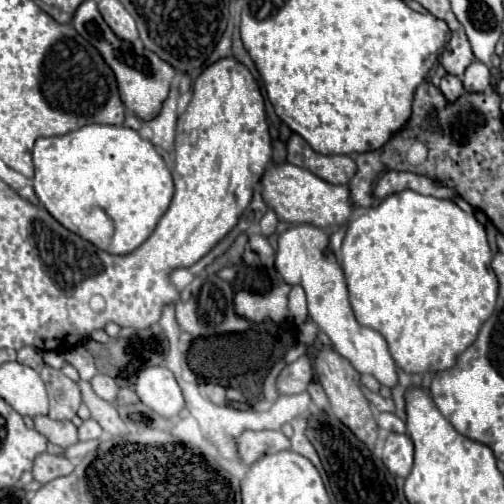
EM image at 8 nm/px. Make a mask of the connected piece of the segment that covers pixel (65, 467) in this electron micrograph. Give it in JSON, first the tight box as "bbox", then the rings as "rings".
{"bbox":[33,453,73,485],"rings":[[[41,453],[35,463],[33,463],[33,477],[43,485],[55,477],[61,477],[61,475],[67,475],[71,473],[73,469],[73,463],[69,459],[63,459],[59,455],[51,455],[51,453]]]}

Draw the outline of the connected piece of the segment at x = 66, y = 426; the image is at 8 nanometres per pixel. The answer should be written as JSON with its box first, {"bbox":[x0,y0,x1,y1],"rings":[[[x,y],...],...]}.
{"bbox":[35,417,77,447],"rings":[[[37,417],[35,419],[35,429],[47,437],[47,441],[59,445],[59,447],[69,447],[75,445],[77,439],[77,427],[71,421],[53,421],[49,417]]]}

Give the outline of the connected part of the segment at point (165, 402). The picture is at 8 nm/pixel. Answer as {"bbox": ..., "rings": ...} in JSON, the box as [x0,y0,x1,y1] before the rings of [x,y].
{"bbox":[135,367,185,417],"rings":[[[165,367],[143,369],[137,377],[135,391],[141,403],[161,417],[175,417],[185,407],[175,375]]]}

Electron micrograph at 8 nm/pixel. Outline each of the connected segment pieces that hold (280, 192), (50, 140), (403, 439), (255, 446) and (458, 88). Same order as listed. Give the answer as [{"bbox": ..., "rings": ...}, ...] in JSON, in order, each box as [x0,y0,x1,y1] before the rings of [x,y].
[{"bbox":[261,163,355,229],"rings":[[[291,163],[271,165],[265,171],[261,185],[263,185],[263,197],[265,197],[267,205],[271,209],[275,209],[277,217],[285,223],[311,221],[313,225],[327,229],[331,225],[345,225],[355,211],[347,185],[331,185],[331,183],[315,177],[311,171],[291,165]]]},{"bbox":[13,119,175,255],"rings":[[[123,119],[123,125],[109,125],[109,123],[89,123],[89,124],[100,124],[100,125],[83,125],[83,126],[85,126],[85,127],[81,127],[81,129],[77,129],[77,131],[71,131],[71,133],[67,133],[67,135],[61,135],[61,137],[39,137],[39,139],[35,139],[35,147],[33,147],[33,149],[31,149],[31,161],[33,161],[33,177],[31,177],[31,179],[29,179],[29,181],[31,181],[31,185],[23,185],[23,187],[19,187],[19,189],[13,189],[13,191],[15,191],[15,193],[17,193],[17,195],[19,195],[19,197],[22,197],[22,196],[20,196],[20,194],[19,194],[19,193],[18,193],[18,191],[19,191],[19,190],[20,190],[20,189],[22,189],[22,188],[24,188],[24,187],[29,187],[29,188],[31,188],[31,187],[32,187],[32,188],[33,188],[33,187],[35,187],[35,193],[37,193],[37,197],[38,197],[38,199],[39,199],[39,201],[41,201],[41,205],[43,205],[43,207],[45,207],[45,209],[47,209],[47,211],[49,211],[49,213],[51,213],[51,215],[53,215],[53,217],[55,217],[55,219],[57,219],[57,221],[59,221],[59,223],[61,223],[61,225],[63,225],[63,227],[67,227],[67,229],[71,229],[71,231],[73,231],[73,233],[77,233],[77,235],[81,235],[81,237],[83,237],[83,239],[87,239],[87,241],[91,241],[91,243],[93,243],[93,245],[95,245],[95,247],[99,247],[99,249],[103,249],[103,251],[107,251],[107,253],[111,253],[111,255],[127,255],[127,253],[131,253],[131,251],[135,251],[135,249],[137,249],[137,247],[139,247],[139,245],[141,245],[141,243],[143,243],[143,241],[145,241],[145,239],[147,239],[147,237],[149,237],[149,235],[151,235],[151,233],[153,233],[153,229],[155,229],[155,225],[157,225],[157,223],[159,223],[159,217],[163,217],[163,213],[165,213],[165,211],[167,211],[167,205],[169,205],[169,203],[171,203],[171,197],[173,197],[173,193],[175,193],[175,185],[173,185],[173,177],[171,177],[171,171],[169,171],[169,169],[167,169],[167,165],[165,165],[165,161],[163,161],[163,157],[161,157],[161,155],[159,155],[159,153],[157,153],[157,151],[155,151],[155,145],[153,145],[153,143],[151,143],[151,141],[147,141],[147,139],[141,139],[141,137],[139,137],[139,131],[135,131],[135,129],[129,129],[129,127],[125,127],[125,119]]]},{"bbox":[383,433,413,477],"rings":[[[391,433],[385,439],[383,463],[393,475],[407,477],[411,473],[411,467],[413,467],[413,443],[411,443],[411,439],[407,435]]]},{"bbox":[239,431,291,465],"rings":[[[247,431],[239,439],[239,455],[251,465],[267,453],[277,453],[289,449],[291,443],[281,431]]]},{"bbox":[439,73,463,101],"rings":[[[449,73],[441,79],[439,87],[441,87],[443,95],[445,95],[449,101],[455,101],[455,97],[459,97],[459,93],[463,91],[463,83],[461,83],[461,79],[455,77],[455,75],[449,75]]]}]

